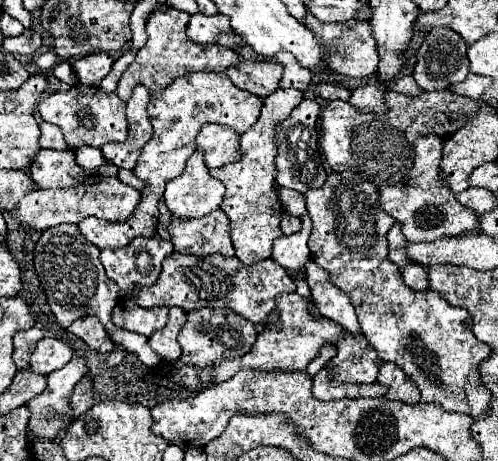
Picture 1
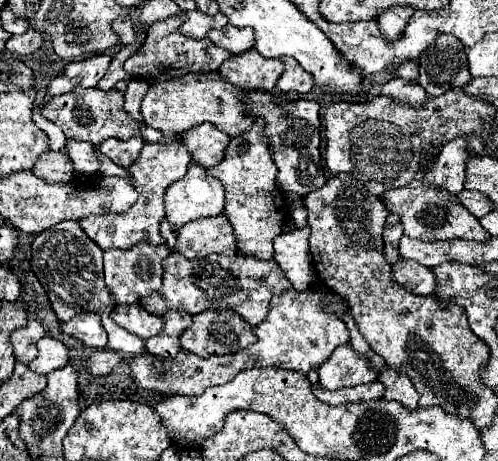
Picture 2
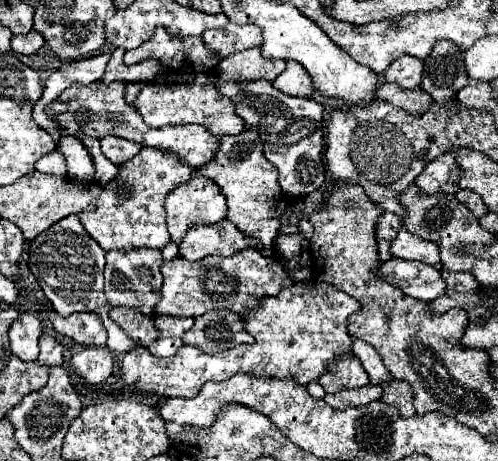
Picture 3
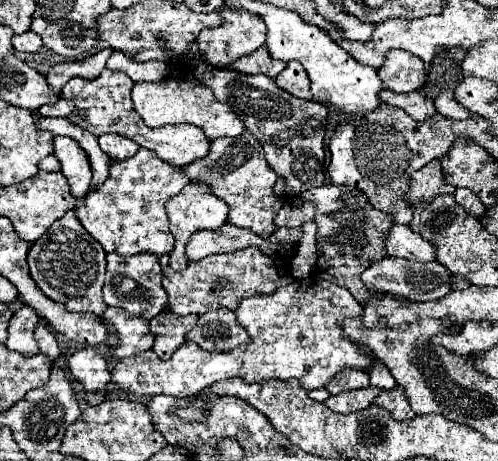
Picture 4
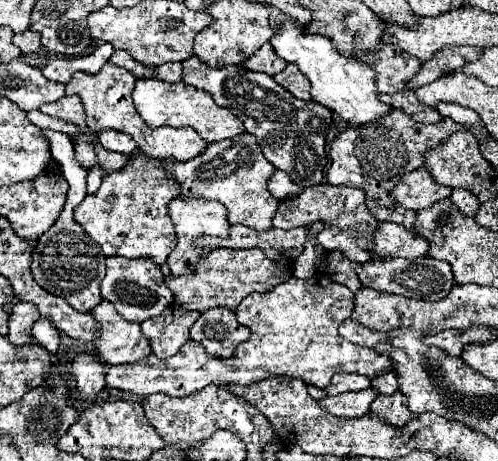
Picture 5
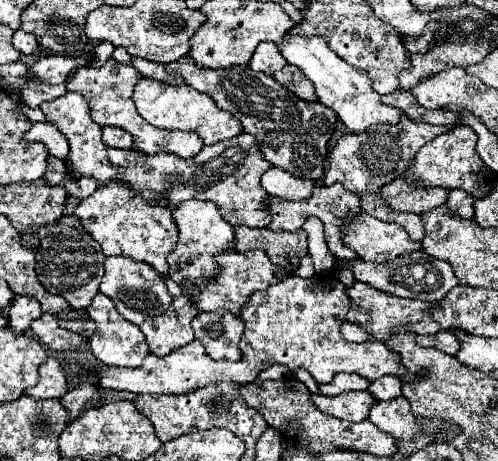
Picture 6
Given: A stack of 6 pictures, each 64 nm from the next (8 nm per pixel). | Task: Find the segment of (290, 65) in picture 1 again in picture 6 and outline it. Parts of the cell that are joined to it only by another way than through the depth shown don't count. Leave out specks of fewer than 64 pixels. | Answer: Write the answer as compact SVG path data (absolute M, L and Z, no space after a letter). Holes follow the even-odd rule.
M286 64L280 72L274 74L274 78L276 78L284 88L288 88L290 92L294 92L298 98L302 98L302 100L306 100L306 102L314 102L314 100L316 100L312 82L300 72L300 68Z

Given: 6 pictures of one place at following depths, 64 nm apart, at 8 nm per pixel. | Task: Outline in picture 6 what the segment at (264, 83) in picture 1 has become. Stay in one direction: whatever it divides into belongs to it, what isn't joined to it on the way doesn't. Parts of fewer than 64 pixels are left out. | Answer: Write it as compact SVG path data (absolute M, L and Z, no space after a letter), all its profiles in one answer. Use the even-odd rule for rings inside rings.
M264 42L256 48L254 56L250 58L250 64L248 64L254 72L264 72L264 74L274 74L278 72L280 68L286 66L286 60L284 56L280 56L280 50L276 48L276 44L272 42Z

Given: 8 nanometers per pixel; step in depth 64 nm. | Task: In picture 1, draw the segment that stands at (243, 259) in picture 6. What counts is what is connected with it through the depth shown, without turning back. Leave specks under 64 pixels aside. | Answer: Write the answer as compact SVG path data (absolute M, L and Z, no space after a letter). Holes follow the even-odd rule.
M172 252L162 262L162 272L154 286L144 286L132 300L142 306L156 306L156 304L170 304L178 306L184 312L198 310L198 308L230 308L242 314L246 320L260 324L268 312L276 308L276 296L282 292L296 292L294 280L286 274L286 270L274 262L272 258L246 266L236 256L226 258L220 254L210 256L190 256L190 254L176 254Z

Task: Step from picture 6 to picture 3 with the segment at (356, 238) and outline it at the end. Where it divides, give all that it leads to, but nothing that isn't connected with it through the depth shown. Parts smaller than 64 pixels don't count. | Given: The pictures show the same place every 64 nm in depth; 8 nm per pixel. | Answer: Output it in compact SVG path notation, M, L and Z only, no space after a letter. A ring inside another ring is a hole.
M406 228L398 232L390 250L396 258L404 258L404 260L418 260L430 266L436 266L440 262L440 246L436 242L418 240L418 236L408 234Z

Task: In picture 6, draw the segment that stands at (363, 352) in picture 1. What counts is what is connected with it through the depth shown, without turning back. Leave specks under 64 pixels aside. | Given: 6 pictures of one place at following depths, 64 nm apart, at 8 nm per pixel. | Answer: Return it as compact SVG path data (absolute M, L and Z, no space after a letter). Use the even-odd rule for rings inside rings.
M336 374L334 380L328 386L320 386L320 394L326 396L336 396L348 390L366 390L370 386L368 380L364 380L362 376L356 374Z

